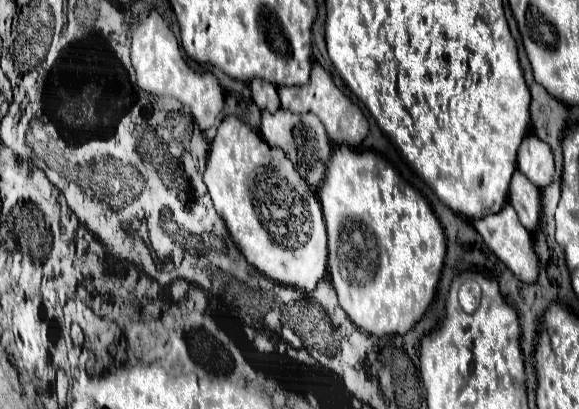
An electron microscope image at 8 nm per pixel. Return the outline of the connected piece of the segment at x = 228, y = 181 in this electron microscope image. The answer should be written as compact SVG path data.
M224 117L218 125L204 183L232 241L262 275L298 291L312 291L326 277L328 237L314 191L280 149L272 149L238 117Z

